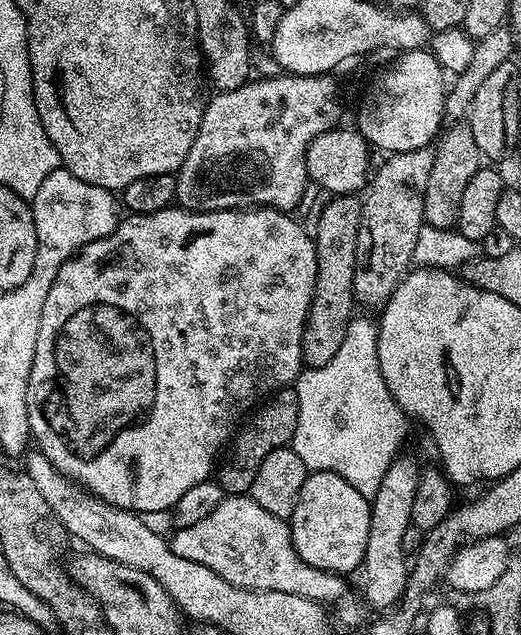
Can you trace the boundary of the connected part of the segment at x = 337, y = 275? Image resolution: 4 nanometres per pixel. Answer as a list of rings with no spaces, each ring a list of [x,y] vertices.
[[[342,194],[329,197],[327,200],[329,202],[321,208],[320,215],[316,218],[316,230],[314,229],[316,279],[308,319],[302,332],[302,356],[304,366],[308,368],[326,364],[326,360],[334,360],[334,352],[338,352],[354,317],[352,309],[357,309],[358,306],[352,289],[361,199],[350,194]]]

